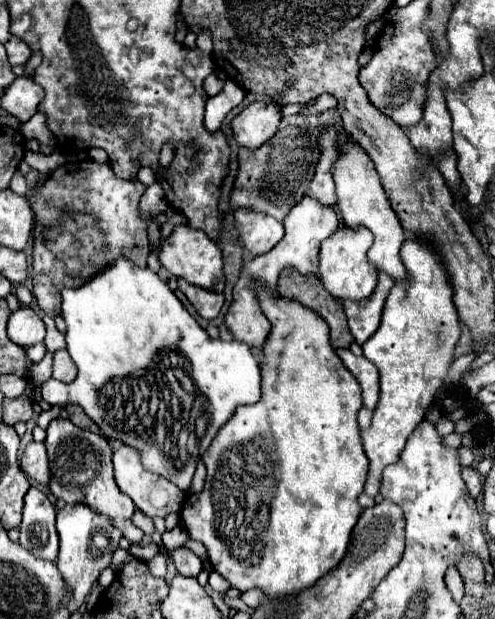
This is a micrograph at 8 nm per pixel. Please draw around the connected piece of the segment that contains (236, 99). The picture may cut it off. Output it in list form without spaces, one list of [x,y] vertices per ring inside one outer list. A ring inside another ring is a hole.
[[[226,81],[224,89],[210,97],[206,103],[206,117],[204,117],[204,125],[208,131],[216,131],[220,129],[224,117],[242,103],[242,99],[246,97],[246,91],[236,83],[236,81]]]

